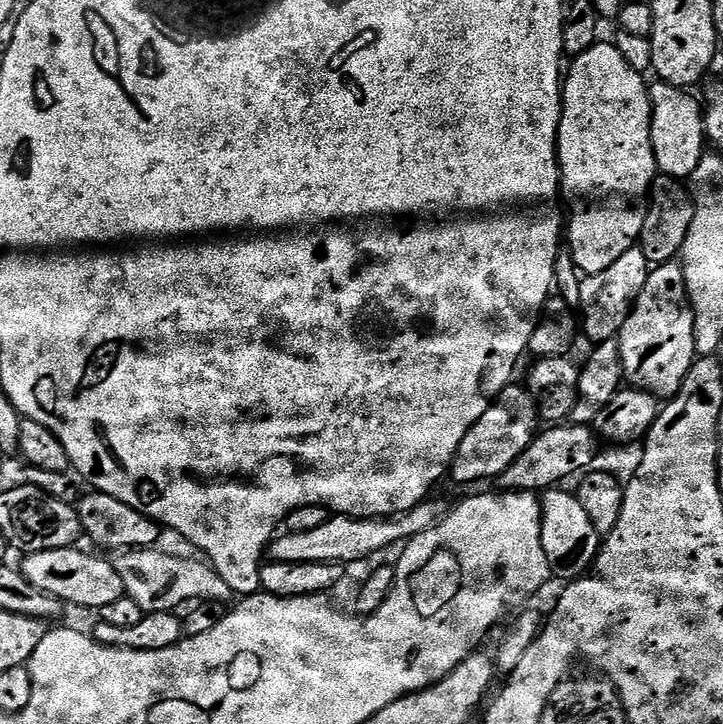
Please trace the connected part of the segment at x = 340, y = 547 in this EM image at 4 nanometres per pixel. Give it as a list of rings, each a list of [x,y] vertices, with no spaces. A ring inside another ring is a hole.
[[[426,498],[409,512],[391,518],[357,518],[343,514],[332,514],[322,526],[305,532],[289,532],[277,535],[270,545],[270,556],[278,562],[322,562],[351,566],[391,544],[413,540],[418,534],[430,530],[445,515],[443,508],[433,498]],[[400,540],[400,541],[399,541]]]

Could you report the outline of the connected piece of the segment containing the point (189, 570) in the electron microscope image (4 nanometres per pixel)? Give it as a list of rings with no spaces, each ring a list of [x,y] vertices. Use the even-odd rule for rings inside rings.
[[[128,550],[117,555],[120,557],[115,557],[114,560],[118,576],[122,578],[125,596],[138,602],[138,606],[142,606],[145,614],[176,612],[189,602],[201,600],[228,602],[228,599],[233,599],[234,593],[230,590],[230,586],[226,586],[226,582],[222,582],[222,578],[212,565],[203,559],[191,560],[188,556],[171,556],[168,552],[156,551],[160,550]]]

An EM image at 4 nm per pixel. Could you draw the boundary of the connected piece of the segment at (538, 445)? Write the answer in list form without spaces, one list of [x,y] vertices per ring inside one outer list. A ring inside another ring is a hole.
[[[560,422],[548,429],[537,431],[530,446],[506,466],[498,478],[498,484],[505,492],[543,493],[545,490],[563,485],[563,480],[579,477],[585,470],[591,469],[596,460],[596,440],[598,436],[587,424]]]

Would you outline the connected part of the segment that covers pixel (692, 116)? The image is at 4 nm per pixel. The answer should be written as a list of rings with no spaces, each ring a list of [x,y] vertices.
[[[653,83],[648,89],[652,100],[652,145],[657,169],[665,176],[673,176],[681,182],[687,181],[698,170],[698,162],[706,154],[704,131],[704,108],[686,88],[675,88],[672,84]]]

